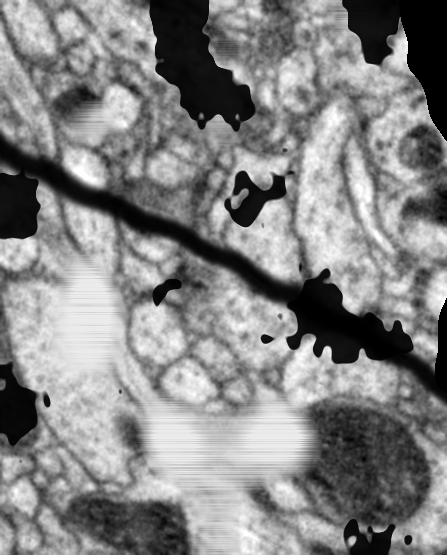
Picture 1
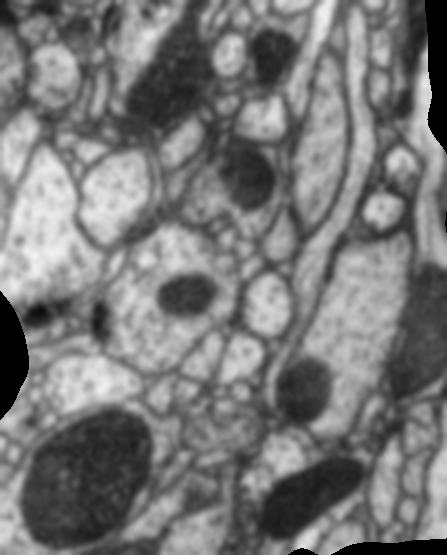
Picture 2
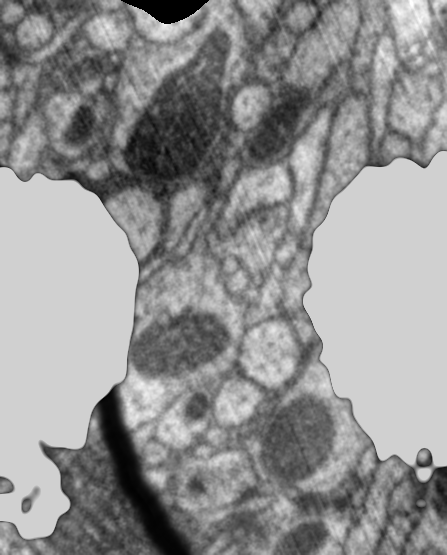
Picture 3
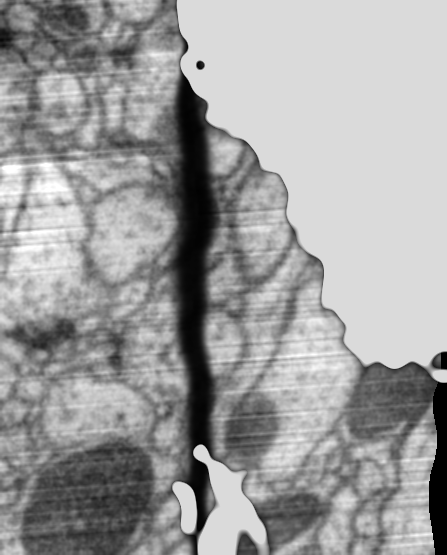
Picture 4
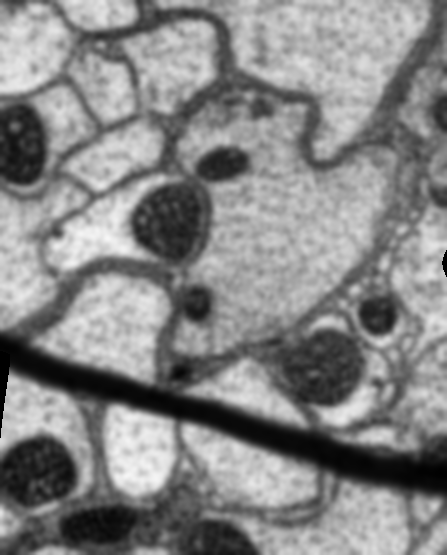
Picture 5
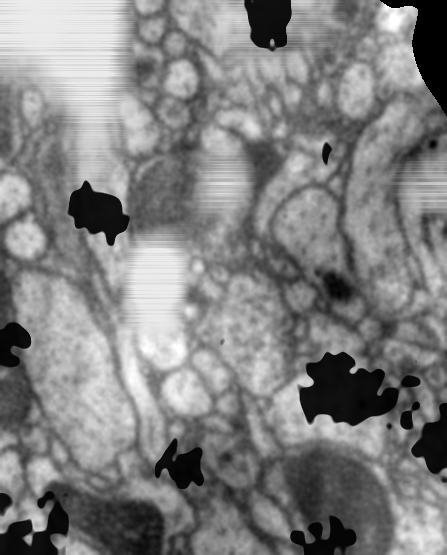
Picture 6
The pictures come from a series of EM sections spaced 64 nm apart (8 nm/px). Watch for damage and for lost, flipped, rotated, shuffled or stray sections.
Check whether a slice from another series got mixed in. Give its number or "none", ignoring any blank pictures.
5

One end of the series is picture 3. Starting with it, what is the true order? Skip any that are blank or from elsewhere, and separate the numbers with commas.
3, 2, 4, 1, 6

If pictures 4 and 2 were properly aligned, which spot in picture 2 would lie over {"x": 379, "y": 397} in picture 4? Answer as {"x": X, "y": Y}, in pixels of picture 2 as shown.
{"x": 415, "y": 357}

